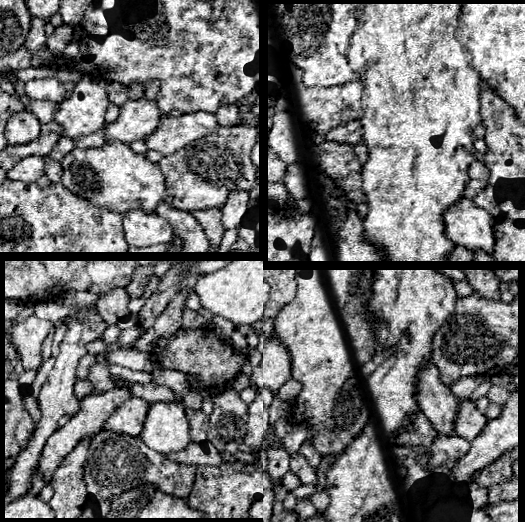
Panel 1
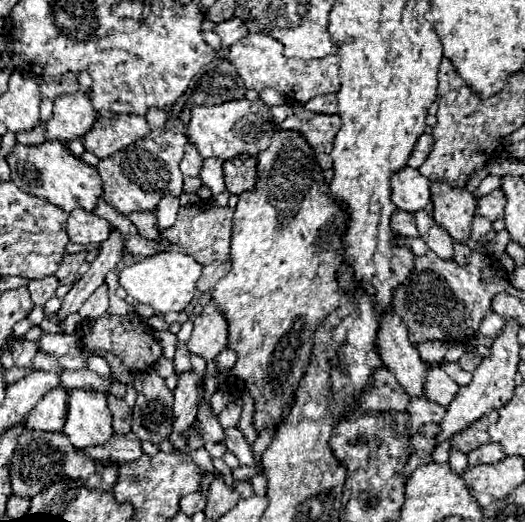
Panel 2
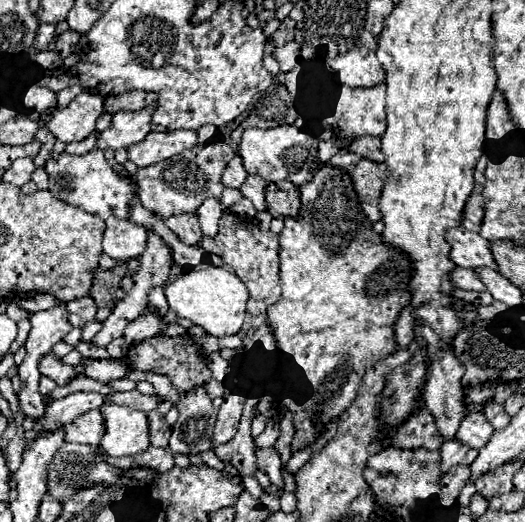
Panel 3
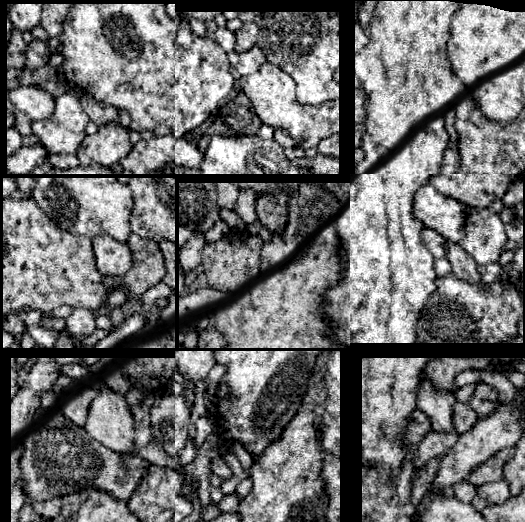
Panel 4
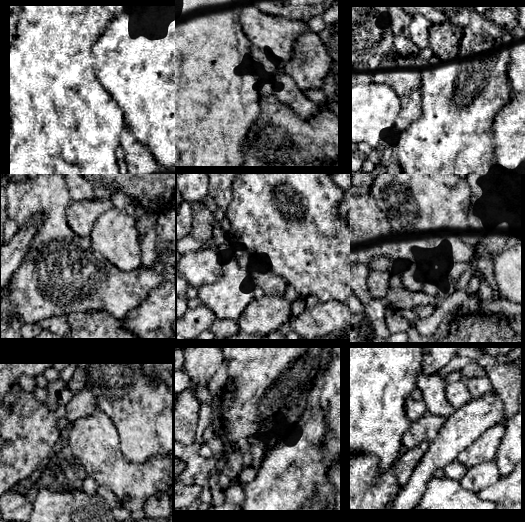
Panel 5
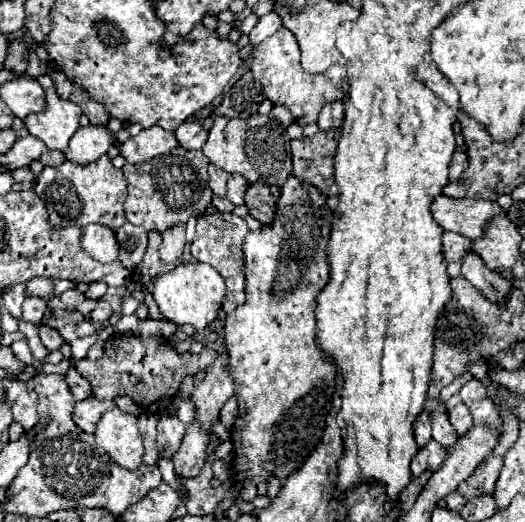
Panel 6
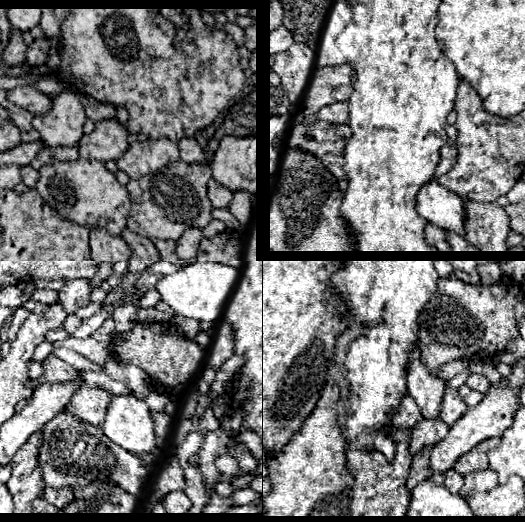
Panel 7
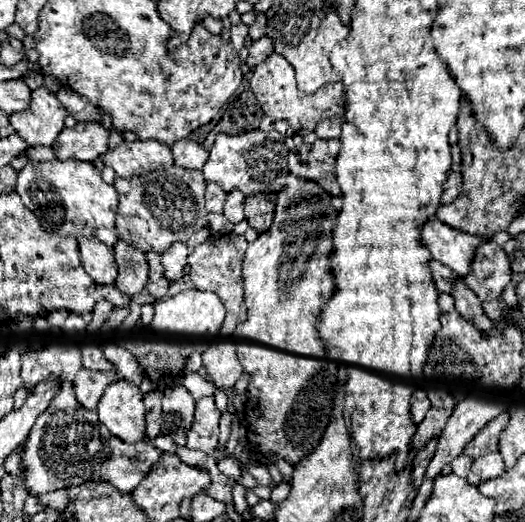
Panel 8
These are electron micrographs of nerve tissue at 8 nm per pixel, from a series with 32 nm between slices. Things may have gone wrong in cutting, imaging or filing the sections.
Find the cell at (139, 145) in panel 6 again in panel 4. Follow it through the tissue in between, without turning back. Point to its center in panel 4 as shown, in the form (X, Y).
(146, 157)

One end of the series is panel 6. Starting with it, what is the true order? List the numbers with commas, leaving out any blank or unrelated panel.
6, 5, 8, 4, 7, 1, 2, 3

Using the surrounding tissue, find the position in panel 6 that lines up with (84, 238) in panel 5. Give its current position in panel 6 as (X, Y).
(89, 435)

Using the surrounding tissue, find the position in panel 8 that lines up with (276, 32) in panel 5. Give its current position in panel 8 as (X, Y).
(459, 246)

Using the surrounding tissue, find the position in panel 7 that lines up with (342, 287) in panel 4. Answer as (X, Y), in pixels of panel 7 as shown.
(338, 271)

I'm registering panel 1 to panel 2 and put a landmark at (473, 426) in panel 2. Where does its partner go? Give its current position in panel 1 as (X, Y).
(497, 459)

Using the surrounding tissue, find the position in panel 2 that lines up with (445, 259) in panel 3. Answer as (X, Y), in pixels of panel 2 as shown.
(384, 203)

